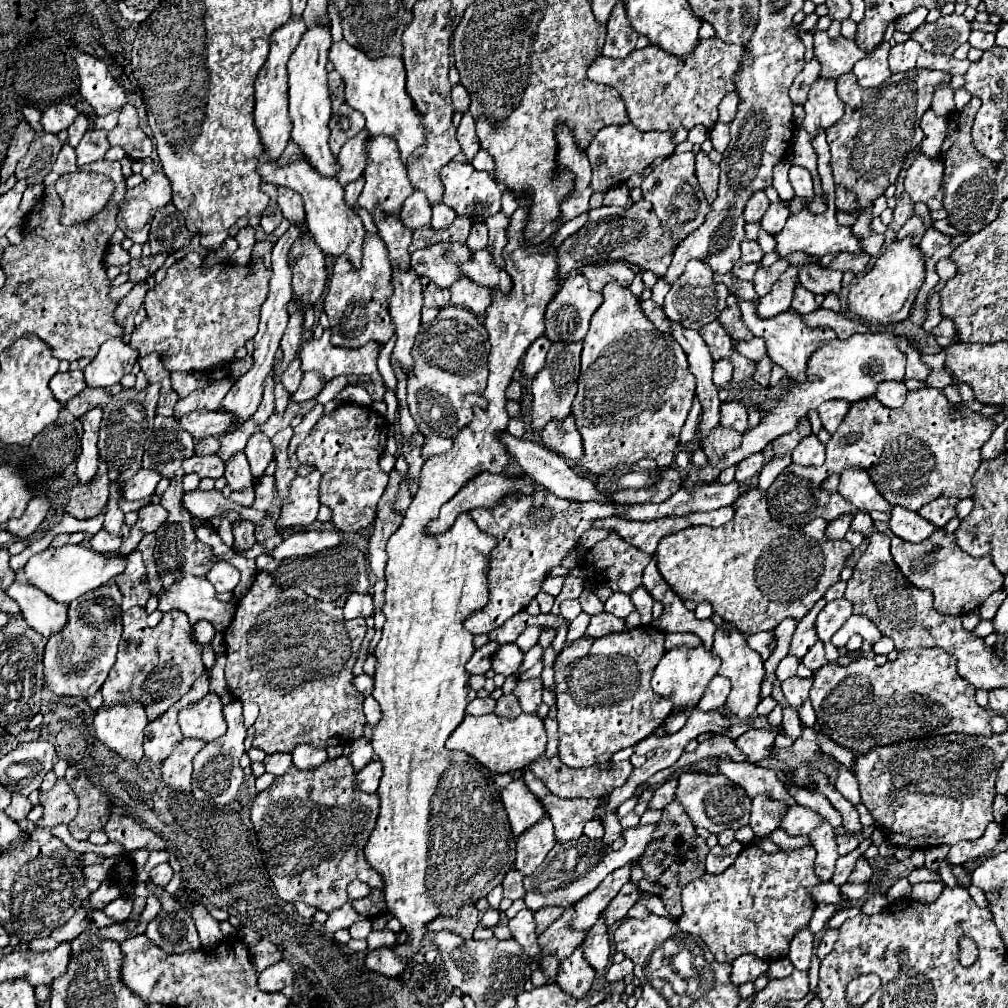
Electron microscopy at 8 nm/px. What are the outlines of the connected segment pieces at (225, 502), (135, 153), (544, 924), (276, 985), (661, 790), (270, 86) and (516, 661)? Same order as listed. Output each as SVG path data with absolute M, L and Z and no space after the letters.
M193 490L189 494L183 494L183 506L191 512L191 516L201 520L211 520L217 516L217 518L227 518L231 524L239 520L249 520L255 526L259 526L269 518L267 512L235 506L229 498L223 498L221 492L217 490L209 490L209 492Z
M125 104L119 114L119 122L107 132L111 146L121 146L131 160L145 160L151 156L151 140L139 128L137 110L133 104Z
M549 906L549 908L539 908L537 912L533 912L535 924L537 924L535 932L537 932L537 934L545 932L561 914L563 914L563 910L561 910L561 908L553 908L553 906Z
M279 962L259 974L259 990L263 992L281 992L283 986L293 982L293 968L287 962Z
M671 778L667 782L663 782L661 786L657 786L653 790L653 798L649 800L649 810L661 810L665 804L669 804L673 800L673 792L675 792L675 786L677 786L677 780Z
M301 18L297 20L289 20L283 28L277 28L271 36L271 50L267 56L267 62L263 64L263 68L257 74L255 80L255 128L261 134L261 144L265 148L265 154L269 156L269 160L277 160L281 156L281 152L285 150L287 142L289 142L289 114L287 114L287 80L285 80L285 72L287 72L287 62L289 56L293 54L293 48L297 48L301 36L305 34L307 26L303 24Z
M501 644L493 654L493 670L503 676L511 676L521 664L521 660L523 652L519 650L517 644Z

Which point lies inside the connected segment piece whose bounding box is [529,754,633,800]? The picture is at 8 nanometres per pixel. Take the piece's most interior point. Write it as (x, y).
(594, 782)

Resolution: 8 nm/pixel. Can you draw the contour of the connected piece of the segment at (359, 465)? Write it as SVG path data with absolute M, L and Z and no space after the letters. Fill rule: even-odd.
M341 404L331 414L321 416L313 426L311 434L297 446L297 458L305 466L315 466L321 472L319 500L321 504L329 506L333 512L333 524L341 532L357 532L359 528L367 528L377 512L377 502L387 486L389 474L381 472L377 462L385 450L385 434L387 434L387 420L377 414L369 406L359 404Z

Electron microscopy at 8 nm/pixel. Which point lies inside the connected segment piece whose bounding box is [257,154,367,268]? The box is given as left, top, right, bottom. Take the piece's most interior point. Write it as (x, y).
(336, 227)

